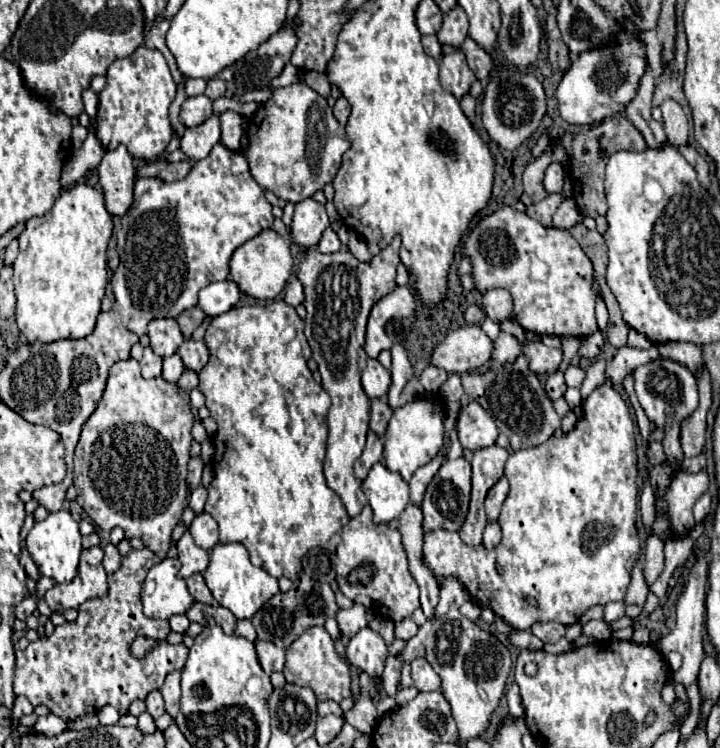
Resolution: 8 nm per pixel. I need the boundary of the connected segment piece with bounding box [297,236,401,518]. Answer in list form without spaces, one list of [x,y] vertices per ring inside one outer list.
[[[397,236],[385,250],[381,250],[377,256],[373,256],[371,264],[359,262],[353,254],[349,254],[349,250],[339,250],[335,254],[321,254],[319,250],[311,248],[311,250],[307,250],[307,256],[301,260],[299,274],[297,274],[299,280],[303,282],[303,288],[305,288],[305,308],[307,308],[305,336],[307,336],[307,342],[311,346],[313,360],[319,366],[323,388],[331,396],[331,408],[327,414],[327,424],[329,424],[327,458],[323,464],[323,470],[325,470],[327,486],[333,492],[337,492],[349,518],[359,516],[359,512],[367,504],[367,498],[361,490],[361,484],[353,476],[353,462],[361,456],[363,446],[365,446],[365,434],[369,430],[369,398],[365,396],[365,392],[361,388],[361,372],[363,372],[365,360],[367,360],[367,354],[363,350],[365,326],[367,326],[367,318],[369,318],[369,312],[375,306],[375,302],[395,290],[395,268],[399,264],[399,246],[401,246],[401,240]]]

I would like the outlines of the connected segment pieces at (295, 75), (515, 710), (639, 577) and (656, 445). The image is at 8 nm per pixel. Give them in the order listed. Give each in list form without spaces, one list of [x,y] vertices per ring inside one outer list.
[[[287,64],[283,68],[283,72],[279,76],[275,76],[271,80],[271,88],[283,88],[283,86],[289,86],[289,84],[295,84],[299,80],[299,70],[293,66],[293,64]]]
[[[513,684],[507,692],[507,702],[509,702],[509,712],[511,716],[523,716],[523,706],[521,706],[521,696],[519,696],[519,686]]]
[[[637,562],[633,572],[631,572],[631,584],[627,588],[627,596],[625,596],[625,604],[645,604],[645,598],[647,598],[647,592],[649,592],[649,586],[645,584],[645,578],[643,578],[643,564]]]
[[[650,442],[647,451],[649,462],[653,465],[662,464],[666,460],[663,446],[660,442]]]

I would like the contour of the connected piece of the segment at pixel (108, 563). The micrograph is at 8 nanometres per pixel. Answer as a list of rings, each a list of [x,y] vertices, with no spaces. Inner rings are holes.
[[[107,544],[105,548],[105,558],[103,558],[103,566],[105,566],[105,572],[111,574],[115,570],[119,570],[119,564],[121,564],[121,554],[117,552],[117,548],[113,544]]]

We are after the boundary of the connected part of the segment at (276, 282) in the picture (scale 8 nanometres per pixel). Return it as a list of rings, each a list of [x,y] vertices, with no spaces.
[[[275,230],[259,232],[255,238],[239,246],[231,258],[231,278],[245,294],[259,300],[273,300],[277,294],[281,294],[291,272],[293,272],[293,254],[289,248],[289,240],[281,238]]]

